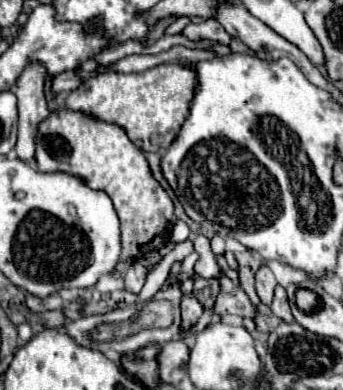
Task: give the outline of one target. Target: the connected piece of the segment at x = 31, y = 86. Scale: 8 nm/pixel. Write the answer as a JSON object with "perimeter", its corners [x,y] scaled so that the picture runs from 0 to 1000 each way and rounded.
{"perimeter":[[[87,162],[58,192],[47,218],[52,285],[58,285],[47,397],[64,413],[105,413],[111,321],[146,295],[128,254],[128,208],[134,182],[111,162]]]}

